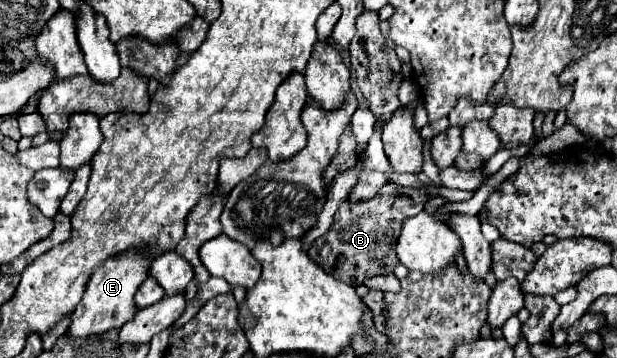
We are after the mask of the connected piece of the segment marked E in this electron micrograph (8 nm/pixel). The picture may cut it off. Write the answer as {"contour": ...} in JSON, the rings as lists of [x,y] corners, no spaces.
{"contour":[[[126,251],[122,255],[116,255],[108,261],[104,261],[100,267],[96,267],[94,275],[90,277],[90,283],[86,285],[84,297],[78,303],[76,311],[70,317],[70,325],[66,331],[66,337],[90,337],[90,335],[102,335],[110,329],[124,327],[130,319],[134,319],[138,307],[134,303],[134,295],[138,291],[138,285],[148,277],[148,263],[138,251]]]}

